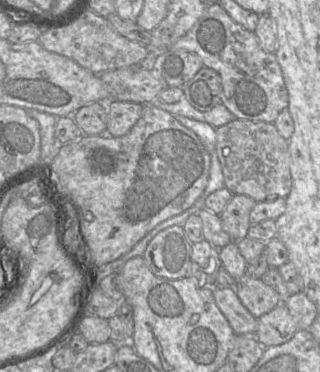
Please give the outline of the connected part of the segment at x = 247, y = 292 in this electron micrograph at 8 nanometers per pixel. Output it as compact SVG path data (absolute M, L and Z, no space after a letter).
M246 273L236 280L236 293L242 304L257 319L280 304L279 295L271 286Z

